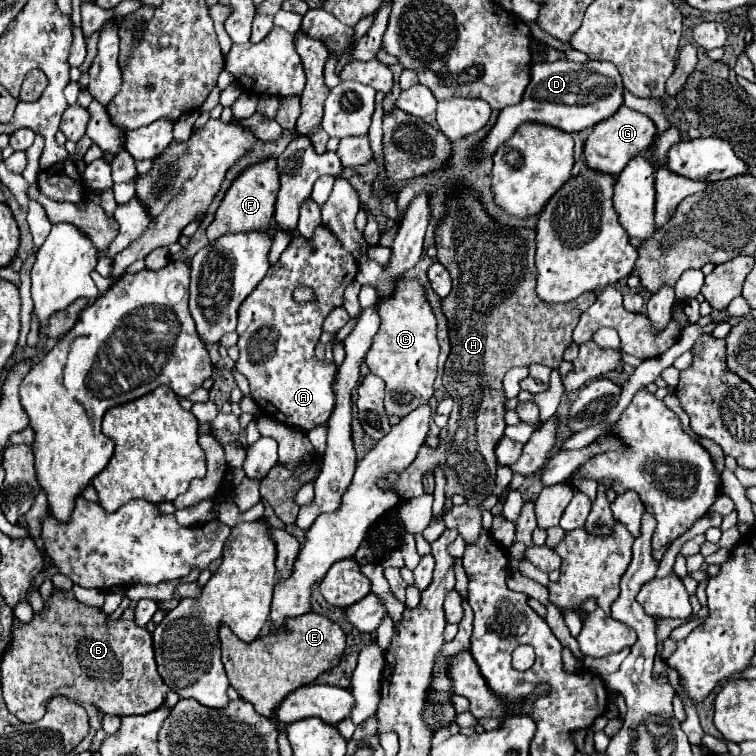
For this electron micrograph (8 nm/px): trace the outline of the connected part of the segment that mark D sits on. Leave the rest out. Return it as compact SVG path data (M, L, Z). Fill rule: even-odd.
M588 60L584 64L580 62L542 62L532 66L532 80L524 92L524 98L520 104L508 106L500 110L496 126L490 130L490 134L480 144L480 152L484 156L492 156L496 148L516 132L516 128L524 122L540 122L554 128L560 128L564 132L580 132L584 128L596 126L598 122L606 120L624 102L624 86L622 78L612 62L598 62Z

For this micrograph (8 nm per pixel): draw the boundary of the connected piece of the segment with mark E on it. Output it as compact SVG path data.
M308 612L288 622L286 630L278 628L272 634L256 638L252 644L244 644L228 626L220 626L222 662L230 684L236 688L242 700L250 702L260 716L274 720L278 704L296 688L314 682L322 672L338 666L346 648L344 630L322 614Z

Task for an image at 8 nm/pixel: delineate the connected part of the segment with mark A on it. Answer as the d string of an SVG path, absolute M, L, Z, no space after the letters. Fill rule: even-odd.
M318 226L312 240L304 240L302 236L296 234L288 244L288 248L282 252L280 260L266 272L264 280L260 280L258 288L248 296L248 300L244 300L244 304L238 310L236 332L240 336L238 338L240 358L236 360L236 368L240 374L248 378L250 398L260 406L260 414L270 416L276 422L286 424L290 428L300 428L302 432L326 424L336 400L332 392L332 382L337 366L325 360L318 360L314 356L314 348L322 334L324 318L344 302L344 290L354 280L358 268L356 258L342 248L338 238L326 226ZM300 286L312 288L314 292L312 302L298 304L294 300L294 290Z

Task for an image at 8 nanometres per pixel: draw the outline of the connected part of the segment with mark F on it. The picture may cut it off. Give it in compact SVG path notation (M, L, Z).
M270 158L262 164L256 164L242 172L226 192L214 222L208 226L206 236L210 242L218 240L224 234L236 234L236 232L252 232L252 230L270 230L272 228L272 216L274 216L274 202L278 194L278 170L276 160Z

